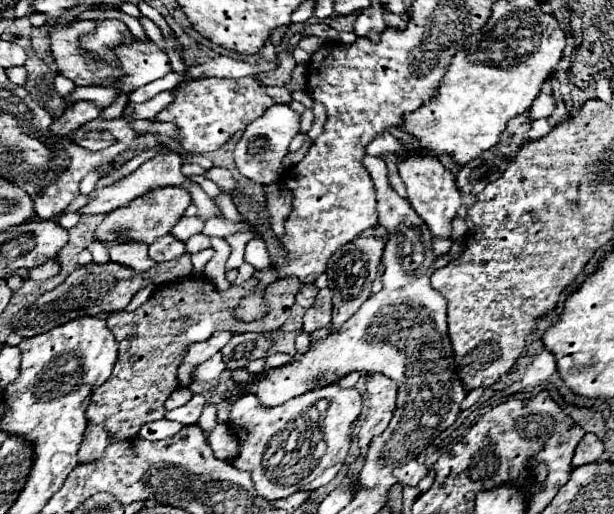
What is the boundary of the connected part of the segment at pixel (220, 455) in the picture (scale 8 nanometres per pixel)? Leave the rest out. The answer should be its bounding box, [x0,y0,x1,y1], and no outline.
[207,425,237,461]

